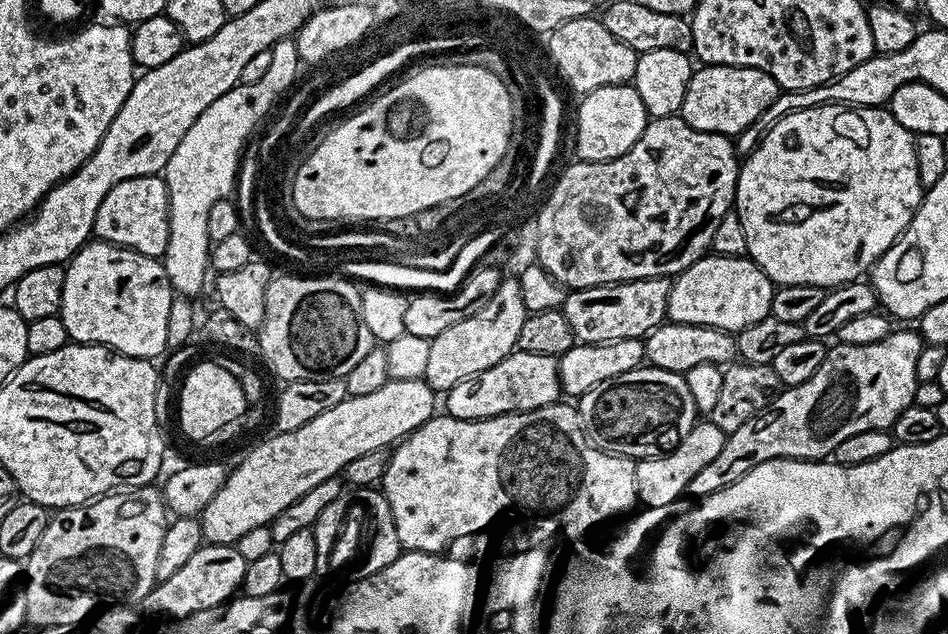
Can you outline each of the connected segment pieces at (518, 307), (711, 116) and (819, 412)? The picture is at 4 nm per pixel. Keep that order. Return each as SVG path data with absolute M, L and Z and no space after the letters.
M501 279L498 290L494 290L494 298L490 298L482 310L462 322L454 322L454 326L442 330L442 334L430 340L430 363L426 366L424 380L433 392L444 394L460 380L490 370L490 366L498 366L502 358L517 351L518 334L528 313L528 307L520 297L519 279Z
M706 64L697 67L690 78L690 86L686 86L686 98L682 98L682 106L678 115L694 130L717 132L729 138L739 137L751 124L759 121L760 115L781 95L781 88L774 82L770 74L762 70L754 70L746 66L718 66Z
M893 330L882 342L870 342L870 346L846 346L836 342L828 348L826 358L806 382L785 387L775 402L765 408L750 422L738 426L738 430L727 433L722 451L711 460L692 481L687 495L692 498L709 496L745 476L754 466L771 460L823 460L831 457L833 450L845 438L853 434L862 434L862 430L888 430L902 414L902 410L914 403L914 390L917 386L916 363L918 354L925 343L919 331L900 332Z

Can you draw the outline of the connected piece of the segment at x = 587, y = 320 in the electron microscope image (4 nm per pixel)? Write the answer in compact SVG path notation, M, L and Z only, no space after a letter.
M665 277L629 280L626 284L603 284L578 288L564 297L562 311L570 330L582 344L609 344L626 338L647 337L659 324L665 323L671 283Z

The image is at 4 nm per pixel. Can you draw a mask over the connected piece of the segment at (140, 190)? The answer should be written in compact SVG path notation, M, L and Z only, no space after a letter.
M163 175L139 176L126 178L126 182L118 182L118 186L111 188L102 198L102 206L98 206L98 214L94 218L92 227L95 239L104 240L107 244L117 244L123 248L133 248L143 256L163 257L168 248L170 238L170 222L168 221L168 187Z

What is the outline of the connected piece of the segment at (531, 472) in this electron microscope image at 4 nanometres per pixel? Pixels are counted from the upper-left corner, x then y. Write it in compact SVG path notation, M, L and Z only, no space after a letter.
M557 402L550 406L542 406L529 412L511 412L505 416L495 416L485 420L459 420L447 414L433 415L420 428L415 428L409 436L403 437L391 449L388 465L384 471L382 491L394 518L394 526L398 530L398 542L401 549L409 552L430 552L447 554L453 560L475 561L476 556L484 556L495 548L501 548L504 554L544 550L555 542L559 536L568 540L580 540L587 532L595 530L599 524L620 516L623 512L631 513L637 507L636 499L636 461L631 456L615 456L593 448L584 436L580 425L580 414L568 402Z

